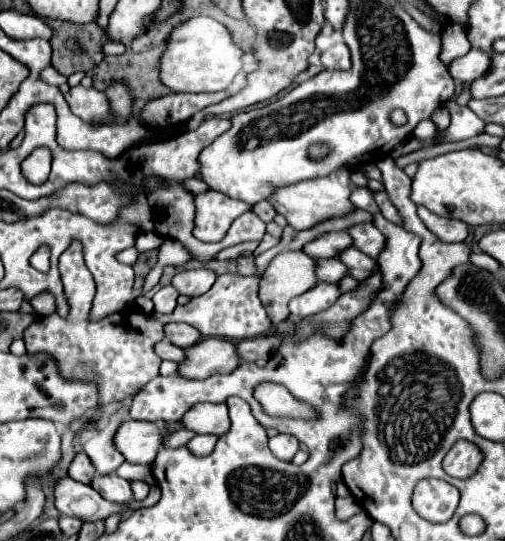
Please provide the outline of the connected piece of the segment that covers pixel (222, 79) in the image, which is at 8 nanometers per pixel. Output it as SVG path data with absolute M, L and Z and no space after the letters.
M193 18L177 26L161 58L161 80L173 92L219 92L225 90L243 68L243 50L233 42L225 24L213 18Z

